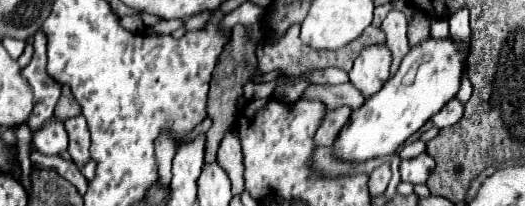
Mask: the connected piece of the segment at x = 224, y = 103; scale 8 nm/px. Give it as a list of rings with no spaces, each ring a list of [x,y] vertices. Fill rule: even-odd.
[[[235,25],[231,31],[231,43],[227,43],[227,49],[223,49],[223,53],[219,55],[219,65],[215,65],[215,73],[211,79],[211,89],[209,89],[209,99],[207,99],[207,117],[213,121],[211,129],[207,131],[207,151],[205,151],[205,161],[211,163],[217,155],[219,143],[223,139],[223,131],[227,129],[227,125],[233,123],[235,119],[235,103],[237,97],[243,93],[241,85],[251,79],[251,71],[257,65],[257,57],[255,57],[255,41],[247,39],[247,31],[243,25]]]

